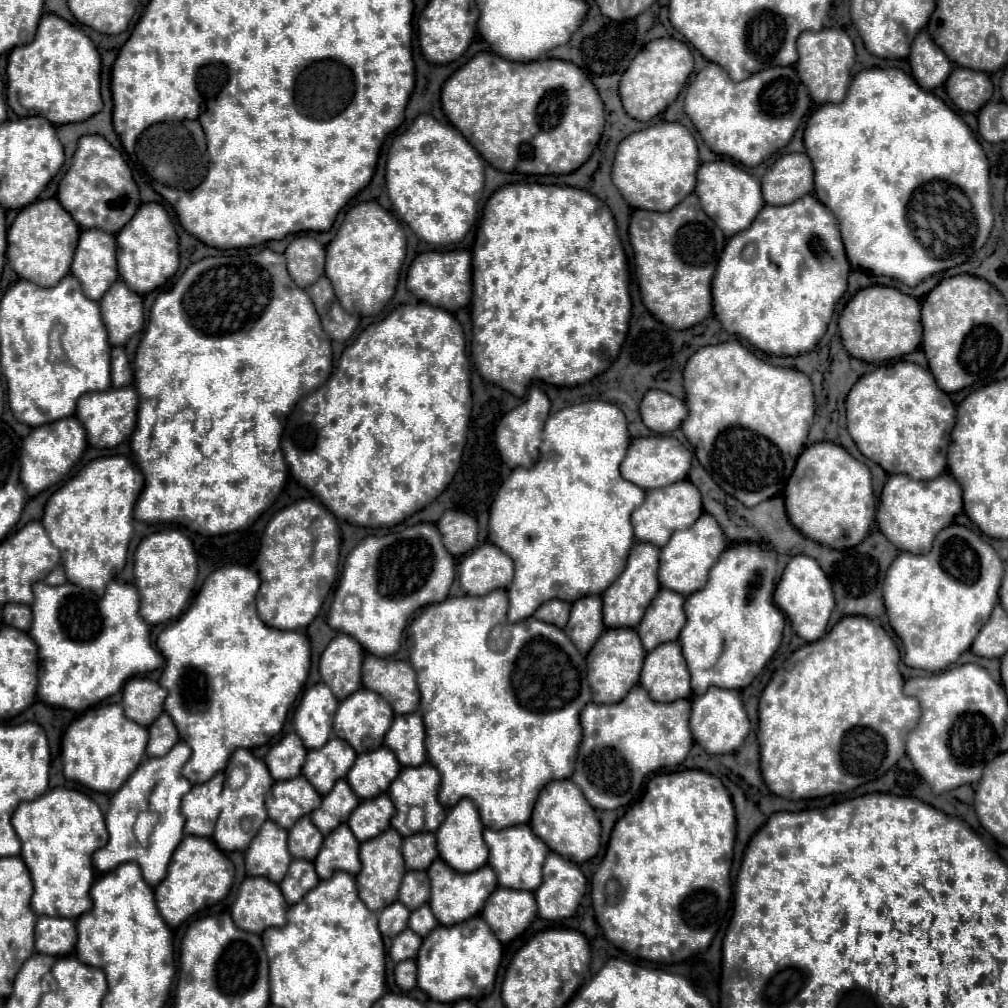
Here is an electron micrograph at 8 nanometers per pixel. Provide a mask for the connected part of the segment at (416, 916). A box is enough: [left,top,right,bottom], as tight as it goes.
[408,904,438,938]

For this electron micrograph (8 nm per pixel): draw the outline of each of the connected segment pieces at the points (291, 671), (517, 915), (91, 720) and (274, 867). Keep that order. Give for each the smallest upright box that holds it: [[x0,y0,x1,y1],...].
[[156,565,310,784],[482,888,534,944],[62,704,148,792],[246,820,292,884]]

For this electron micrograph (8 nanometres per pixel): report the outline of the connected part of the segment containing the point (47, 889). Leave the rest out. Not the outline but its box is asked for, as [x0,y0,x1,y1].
[12,786,108,918]

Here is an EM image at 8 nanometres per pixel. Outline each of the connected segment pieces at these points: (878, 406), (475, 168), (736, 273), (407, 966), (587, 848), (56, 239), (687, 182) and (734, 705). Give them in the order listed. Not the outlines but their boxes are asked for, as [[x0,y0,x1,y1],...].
[[846,362,956,480],[385,114,484,246],[711,194,850,356],[394,960,417,990],[530,780,600,864],[8,198,78,288],[612,122,698,212],[690,686,750,754]]

